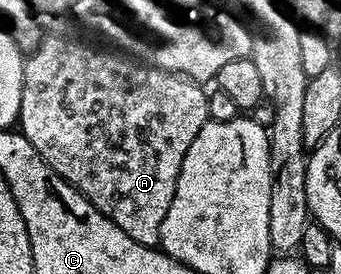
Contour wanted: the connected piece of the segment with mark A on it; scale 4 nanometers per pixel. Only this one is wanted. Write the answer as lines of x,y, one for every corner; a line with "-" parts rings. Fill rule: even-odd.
45,35
42,43
38,43
38,51
27,54
24,59
24,70
22,71
22,107
20,108
20,120
18,122
19,132
23,133
26,139
30,139
30,147
42,155
42,159
66,183
70,183
106,219
118,223
130,239
134,239
143,245
155,246
160,239
160,228
162,219
166,219
166,211
170,211
170,203
174,199
176,180
182,171
182,159
186,159
186,151
190,151
190,143
194,143
194,135
202,131
202,127
210,120
208,115
208,93
205,86
199,81
192,81
189,77
183,77
180,73
170,73
165,69
158,69
155,65
147,64
131,55
115,51
111,53
108,49
95,49
84,41
75,41
72,37
52,37

